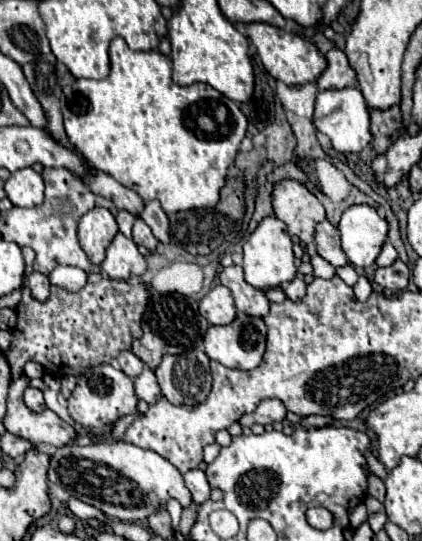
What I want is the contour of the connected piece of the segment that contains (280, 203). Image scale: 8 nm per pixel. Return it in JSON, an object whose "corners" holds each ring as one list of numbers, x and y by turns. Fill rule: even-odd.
{"corners":[[285,179,272,188,274,214,288,226,288,234,310,244,314,228,326,218,320,200,297,181]]}

